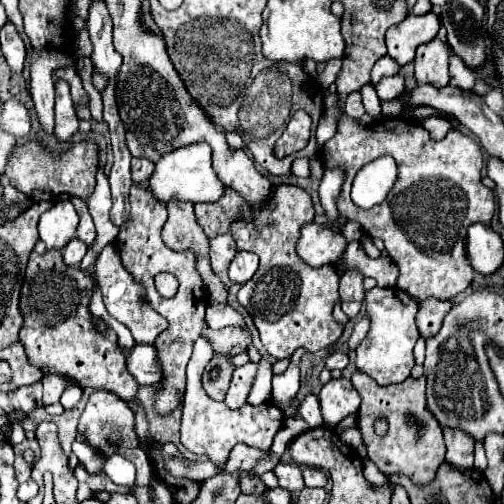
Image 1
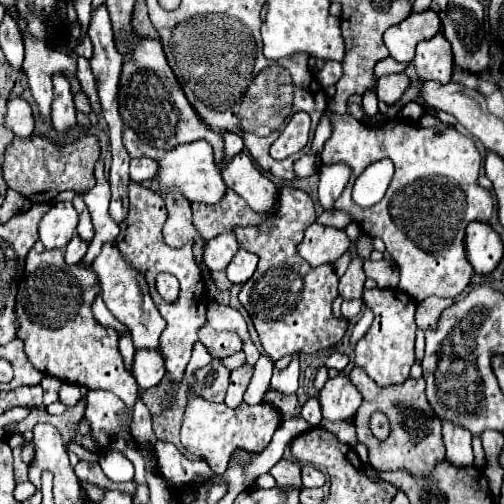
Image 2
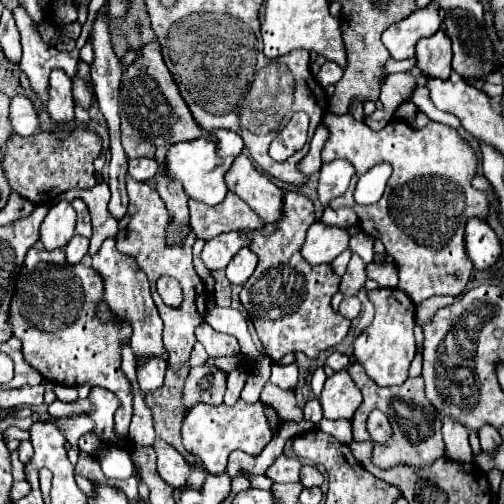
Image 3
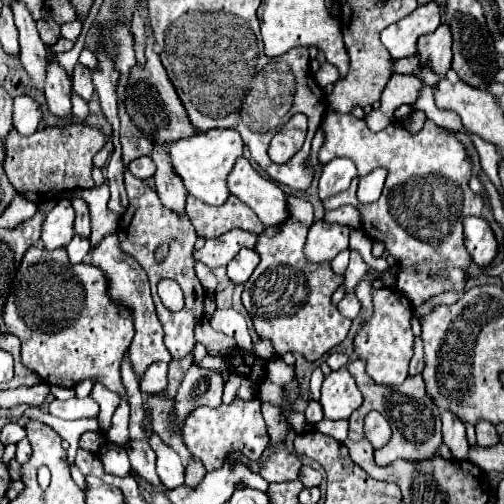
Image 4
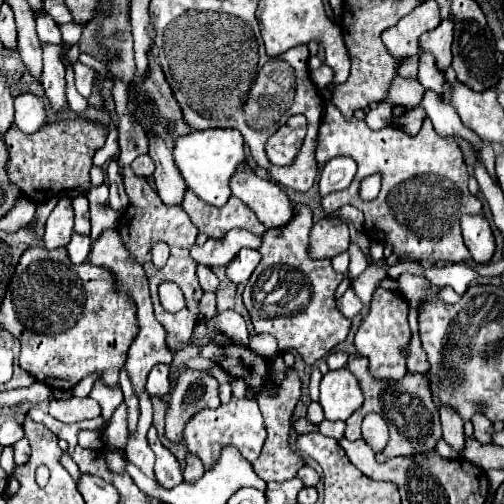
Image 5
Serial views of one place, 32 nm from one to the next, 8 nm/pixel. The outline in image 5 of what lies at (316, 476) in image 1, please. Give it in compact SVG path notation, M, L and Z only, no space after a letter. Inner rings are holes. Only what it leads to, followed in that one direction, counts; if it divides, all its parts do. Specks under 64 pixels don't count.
M304 466L304 468L300 468L296 476L298 476L298 478L304 482L304 486L316 486L316 484L318 484L318 480L320 480L318 472L316 472L316 470L312 470L310 466Z

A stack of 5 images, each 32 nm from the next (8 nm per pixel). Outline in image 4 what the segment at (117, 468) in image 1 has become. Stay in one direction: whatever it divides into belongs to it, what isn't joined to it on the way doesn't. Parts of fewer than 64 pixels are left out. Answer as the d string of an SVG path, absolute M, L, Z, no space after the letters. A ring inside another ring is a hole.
M106 446L106 448L102 448L100 458L102 458L102 464L104 464L108 474L116 474L116 476L128 476L130 474L130 460L128 460L124 448Z

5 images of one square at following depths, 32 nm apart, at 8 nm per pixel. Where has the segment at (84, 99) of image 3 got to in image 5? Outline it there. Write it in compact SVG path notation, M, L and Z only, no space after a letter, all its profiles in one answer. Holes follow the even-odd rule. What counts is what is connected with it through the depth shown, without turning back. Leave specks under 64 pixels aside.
M82 62L74 64L74 72L76 72L76 90L84 98L88 98L90 92L92 92L92 84L94 84L94 74L96 72L92 68L88 68L86 64L82 64Z

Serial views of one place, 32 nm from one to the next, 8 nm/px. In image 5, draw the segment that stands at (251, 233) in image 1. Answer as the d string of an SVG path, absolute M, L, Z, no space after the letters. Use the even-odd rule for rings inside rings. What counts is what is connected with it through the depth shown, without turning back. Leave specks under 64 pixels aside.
M296 204L296 216L288 228L270 228L262 236L262 260L244 288L244 304L256 332L268 332L278 340L282 352L296 350L306 364L316 364L336 344L344 342L350 320L336 308L336 288L342 274L334 272L328 258L312 260L308 252L312 210Z

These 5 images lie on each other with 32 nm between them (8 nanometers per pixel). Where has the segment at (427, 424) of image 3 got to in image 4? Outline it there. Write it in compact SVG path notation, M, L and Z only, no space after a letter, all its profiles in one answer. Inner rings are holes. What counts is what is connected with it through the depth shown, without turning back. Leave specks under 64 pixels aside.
M356 358L354 362L348 362L348 372L356 378L360 392L364 394L364 402L362 406L348 418L348 438L350 440L360 440L364 438L362 426L364 426L364 416L372 410L378 410L382 416L388 416L390 428L392 428L392 438L390 442L376 450L374 458L376 464L384 466L390 464L396 458L404 458L404 460L424 460L426 456L438 454L438 446L442 442L442 432L440 432L440 410L436 408L436 404L432 402L432 398L426 394L426 386L422 380L422 374L416 376L408 376L400 386L382 386L376 384L368 374L366 374L366 364L364 360Z

